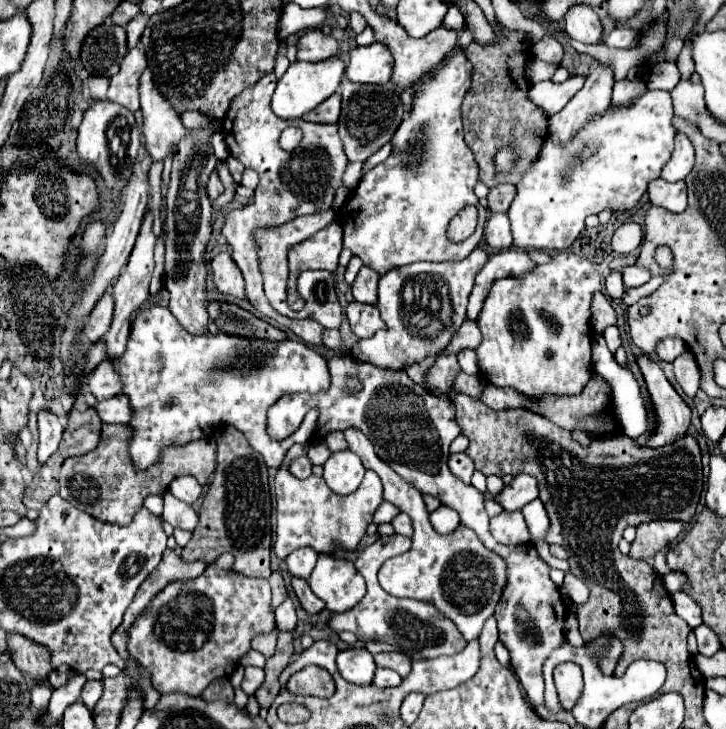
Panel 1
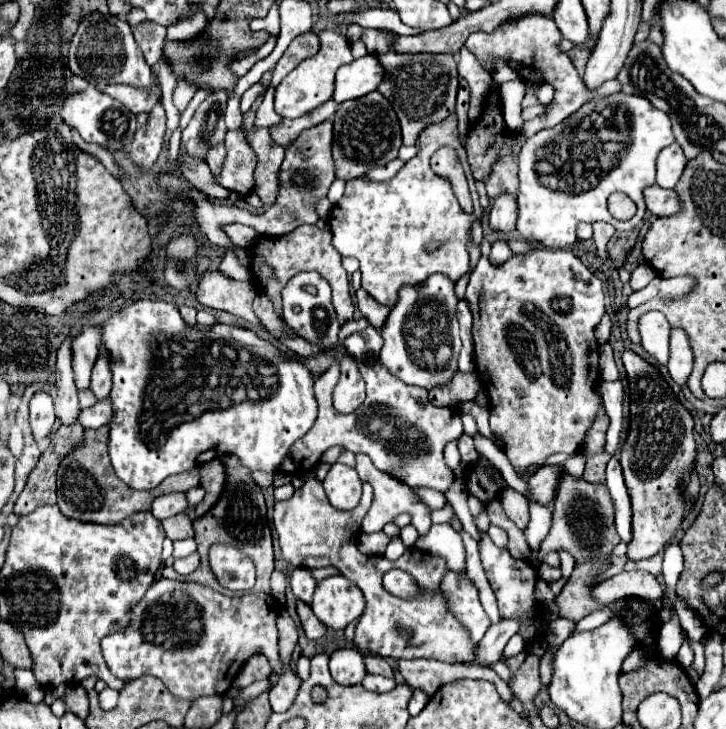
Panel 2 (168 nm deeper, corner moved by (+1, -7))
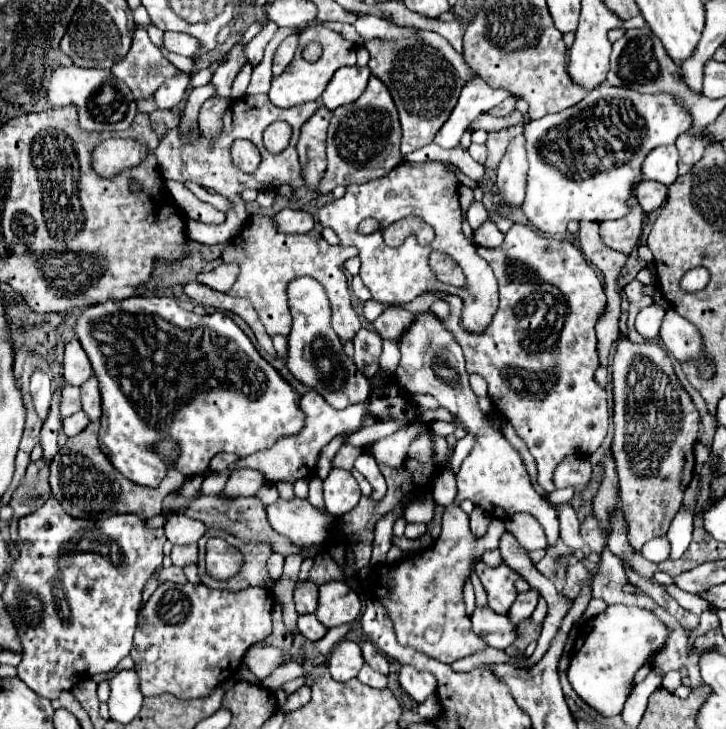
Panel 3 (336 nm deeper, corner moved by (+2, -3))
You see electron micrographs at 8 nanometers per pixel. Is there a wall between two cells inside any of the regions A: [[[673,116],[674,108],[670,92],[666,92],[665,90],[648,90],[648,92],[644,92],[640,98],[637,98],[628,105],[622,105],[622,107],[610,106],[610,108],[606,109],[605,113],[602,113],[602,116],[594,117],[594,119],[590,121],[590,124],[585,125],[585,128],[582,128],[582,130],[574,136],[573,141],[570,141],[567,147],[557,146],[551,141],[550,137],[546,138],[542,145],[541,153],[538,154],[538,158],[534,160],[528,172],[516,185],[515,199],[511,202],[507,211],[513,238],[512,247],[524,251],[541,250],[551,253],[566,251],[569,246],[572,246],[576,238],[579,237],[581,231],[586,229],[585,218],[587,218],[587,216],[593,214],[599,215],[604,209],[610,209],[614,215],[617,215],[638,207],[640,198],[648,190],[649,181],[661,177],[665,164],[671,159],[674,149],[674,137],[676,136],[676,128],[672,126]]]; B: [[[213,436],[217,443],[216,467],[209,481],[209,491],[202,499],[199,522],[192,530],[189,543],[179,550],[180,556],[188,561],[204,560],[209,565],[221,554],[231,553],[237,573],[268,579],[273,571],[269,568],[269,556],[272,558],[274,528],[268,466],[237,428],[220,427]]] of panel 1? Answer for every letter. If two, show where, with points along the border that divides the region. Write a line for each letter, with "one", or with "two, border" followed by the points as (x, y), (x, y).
A: one
B: one

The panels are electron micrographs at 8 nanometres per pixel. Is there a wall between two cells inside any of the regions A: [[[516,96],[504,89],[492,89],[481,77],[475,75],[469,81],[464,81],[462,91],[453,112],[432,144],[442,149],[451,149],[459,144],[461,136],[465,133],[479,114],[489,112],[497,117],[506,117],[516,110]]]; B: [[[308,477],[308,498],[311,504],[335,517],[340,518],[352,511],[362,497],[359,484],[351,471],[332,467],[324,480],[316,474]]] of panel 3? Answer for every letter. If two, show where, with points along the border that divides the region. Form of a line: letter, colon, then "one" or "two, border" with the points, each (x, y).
A: two, border (515, 98), (509, 96), (493, 106), (489, 111)
B: two, border (323, 480), (322, 494), (324, 508)

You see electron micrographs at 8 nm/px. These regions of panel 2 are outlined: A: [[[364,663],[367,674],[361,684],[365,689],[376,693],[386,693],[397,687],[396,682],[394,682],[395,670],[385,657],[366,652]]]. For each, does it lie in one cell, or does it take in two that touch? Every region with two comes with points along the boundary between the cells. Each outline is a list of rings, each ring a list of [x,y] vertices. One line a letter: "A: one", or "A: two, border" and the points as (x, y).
A: two, border (367, 674), (382, 674), (393, 678)

